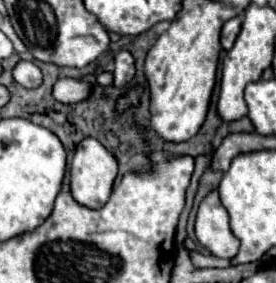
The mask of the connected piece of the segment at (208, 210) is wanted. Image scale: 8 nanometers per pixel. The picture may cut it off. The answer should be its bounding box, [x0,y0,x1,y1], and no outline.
[196,192,240,258]

